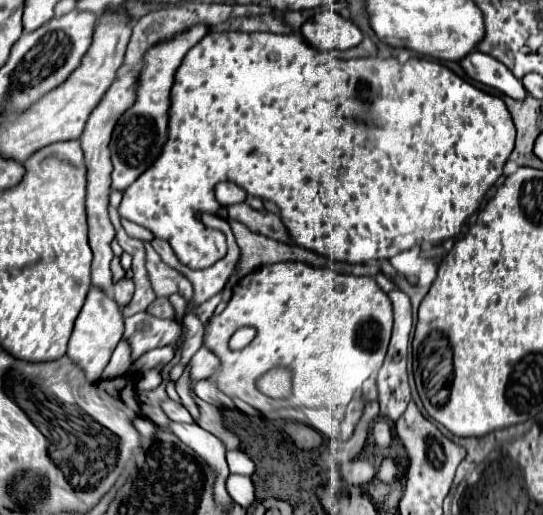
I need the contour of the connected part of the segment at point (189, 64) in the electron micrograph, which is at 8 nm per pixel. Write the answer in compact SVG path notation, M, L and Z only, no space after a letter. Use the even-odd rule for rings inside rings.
M271 32L207 34L199 44L195 44L185 54L179 70L177 70L177 78L175 78L171 96L173 96L173 100L171 100L167 146L163 148L163 154L155 162L155 166L147 168L123 192L123 202L119 206L119 214L123 218L151 230L153 236L157 236L151 240L153 248L157 248L157 254L161 256L161 260L167 266L179 270L191 282L193 290L195 290L195 304L203 304L205 300L209 300L211 296L221 292L239 260L239 246L235 242L235 236L233 236L229 224L217 214L203 214L203 212L213 212L214 188L215 184L221 180L231 180L231 182L243 186L247 190L247 194L251 194L251 196L273 200L279 206L281 222L287 226L287 232L289 232L289 238L293 244L307 248L311 252L317 252L317 254L325 254L325 256L329 254L329 258L333 258L337 262L365 264L369 260L391 258L391 256L395 256L403 250L409 250L413 246L419 246L423 242L439 244L447 238L457 236L461 232L463 222L479 210L479 204L483 202L487 190L503 174L503 166L515 146L515 124L511 122L511 114L509 114L505 102L499 96L487 94L483 90L471 86L469 82L459 78L449 68L445 68L437 62L425 60L425 58L409 58L405 64L399 64L394 56L341 60L333 52L315 50L301 36L295 36L295 34L271 34ZM197 214L203 214L201 216L203 224L201 221L197 221Z

